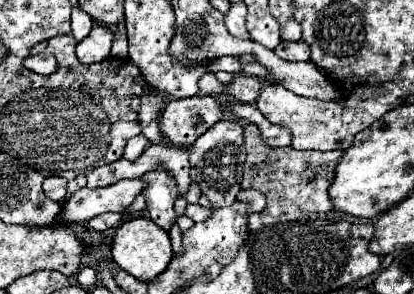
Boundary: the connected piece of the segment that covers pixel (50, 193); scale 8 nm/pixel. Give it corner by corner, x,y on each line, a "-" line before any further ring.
46,177
44,179
44,193
46,197
50,197
52,201
64,201
66,199
66,179
62,177

